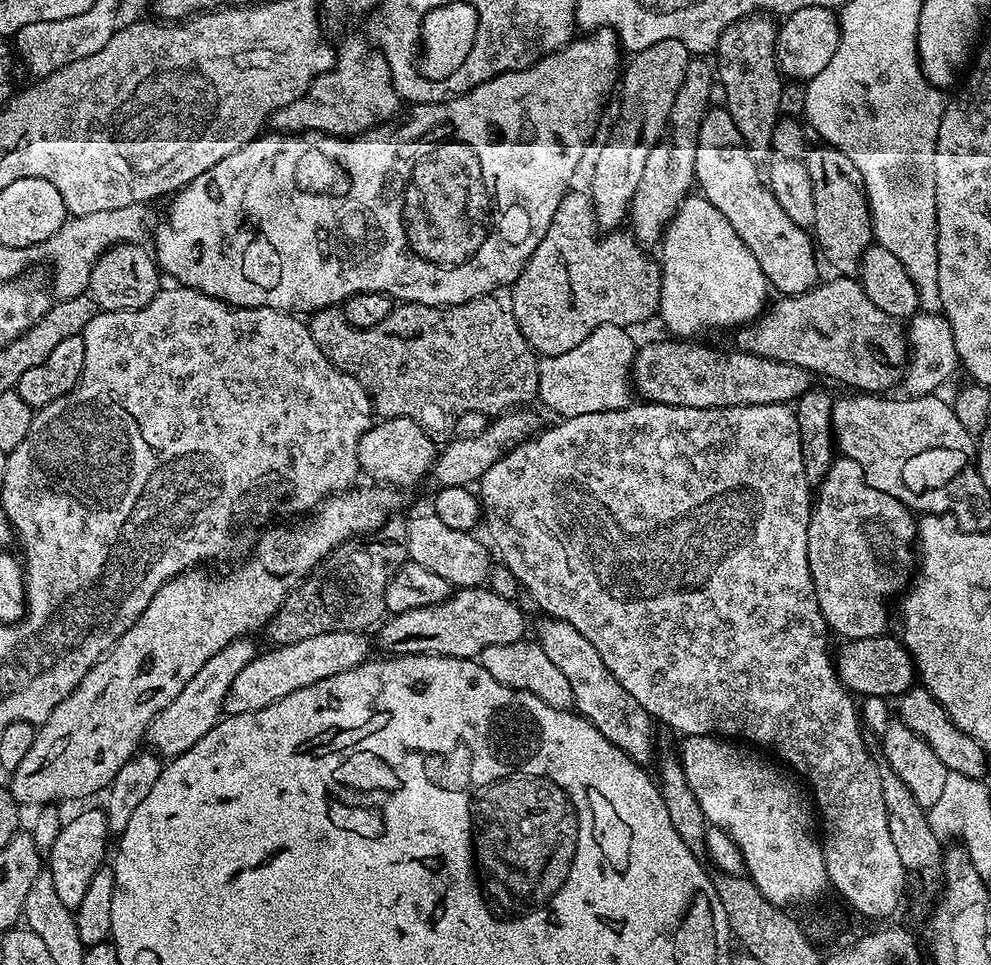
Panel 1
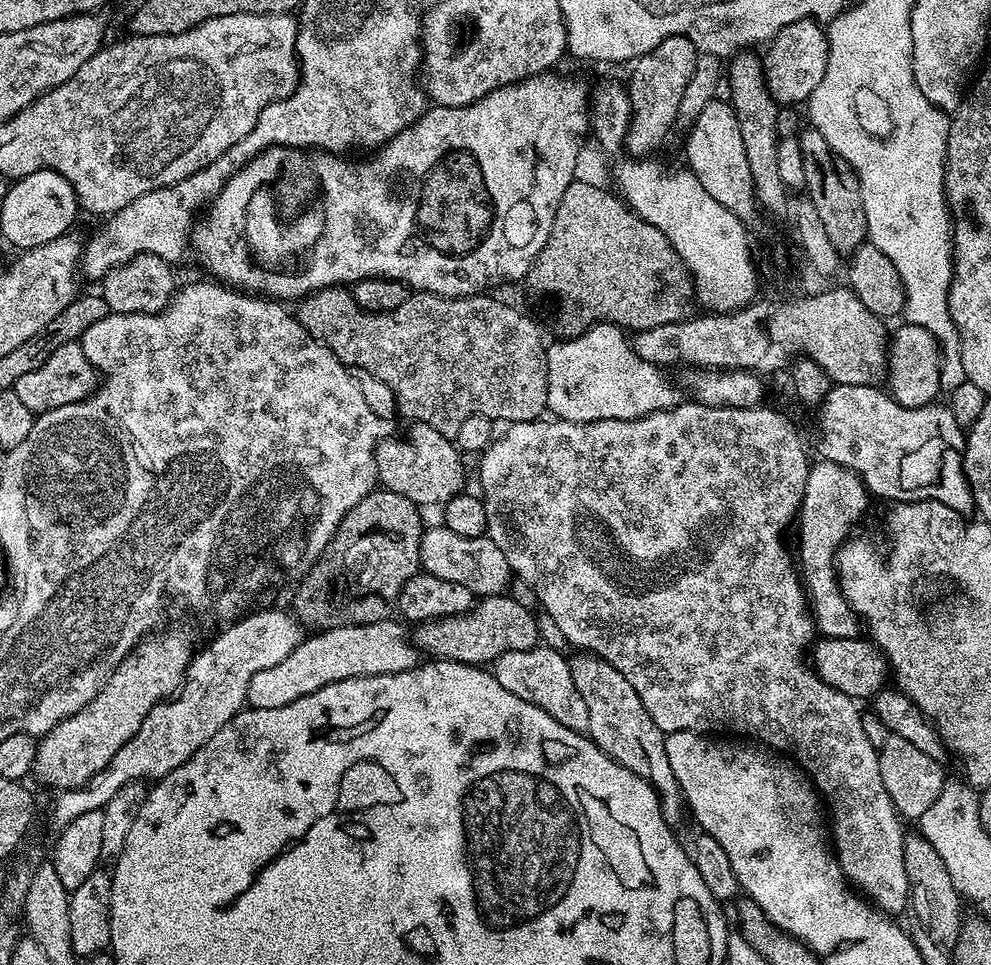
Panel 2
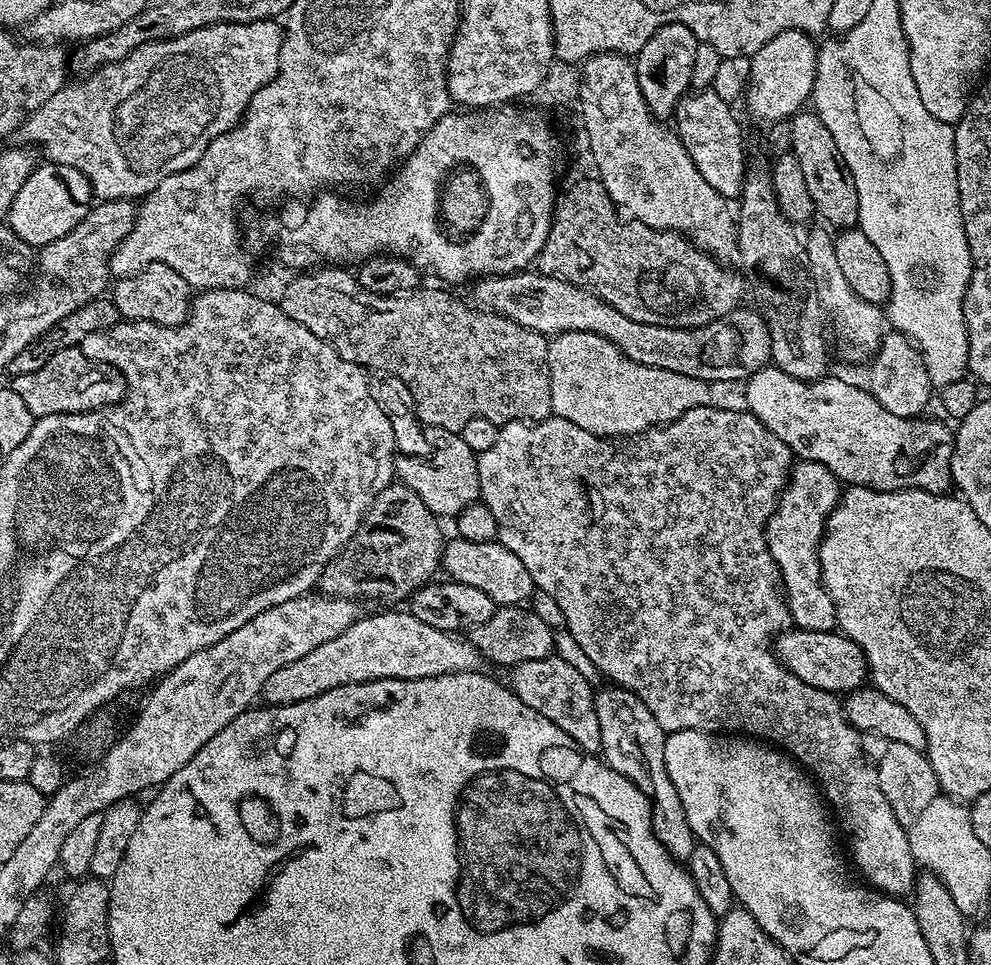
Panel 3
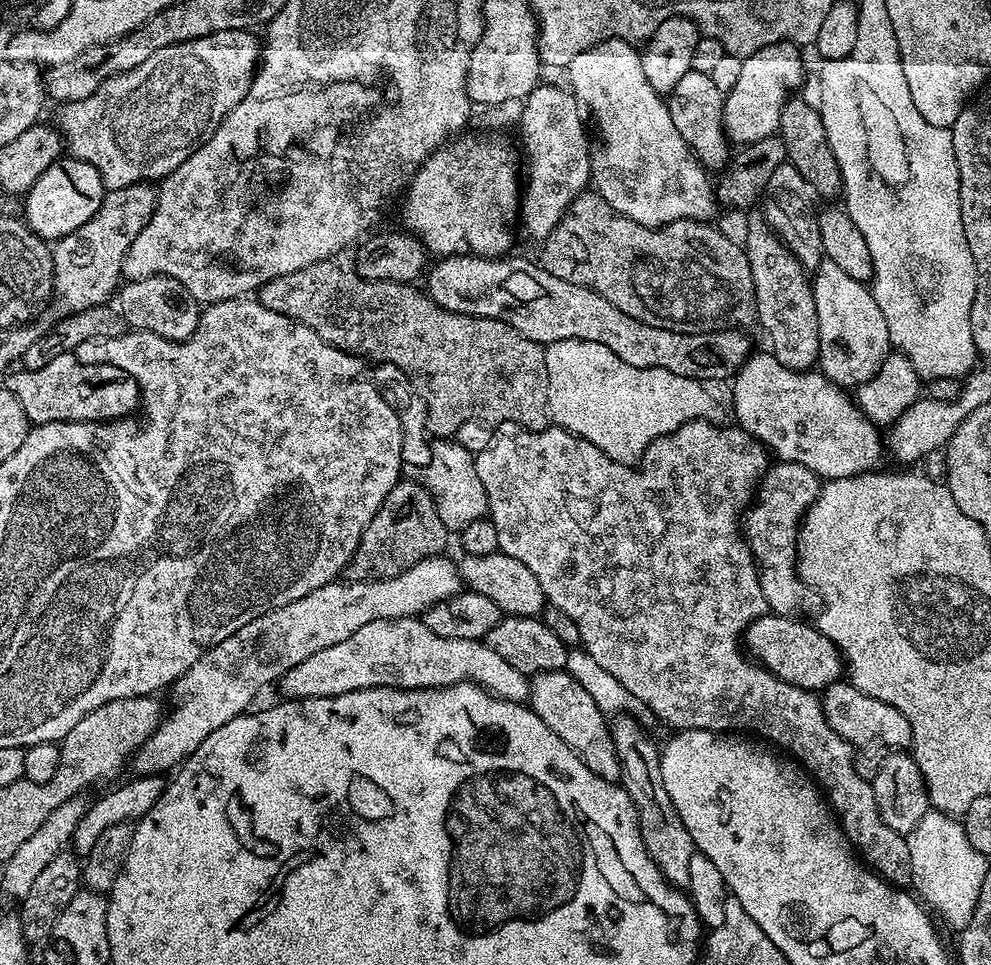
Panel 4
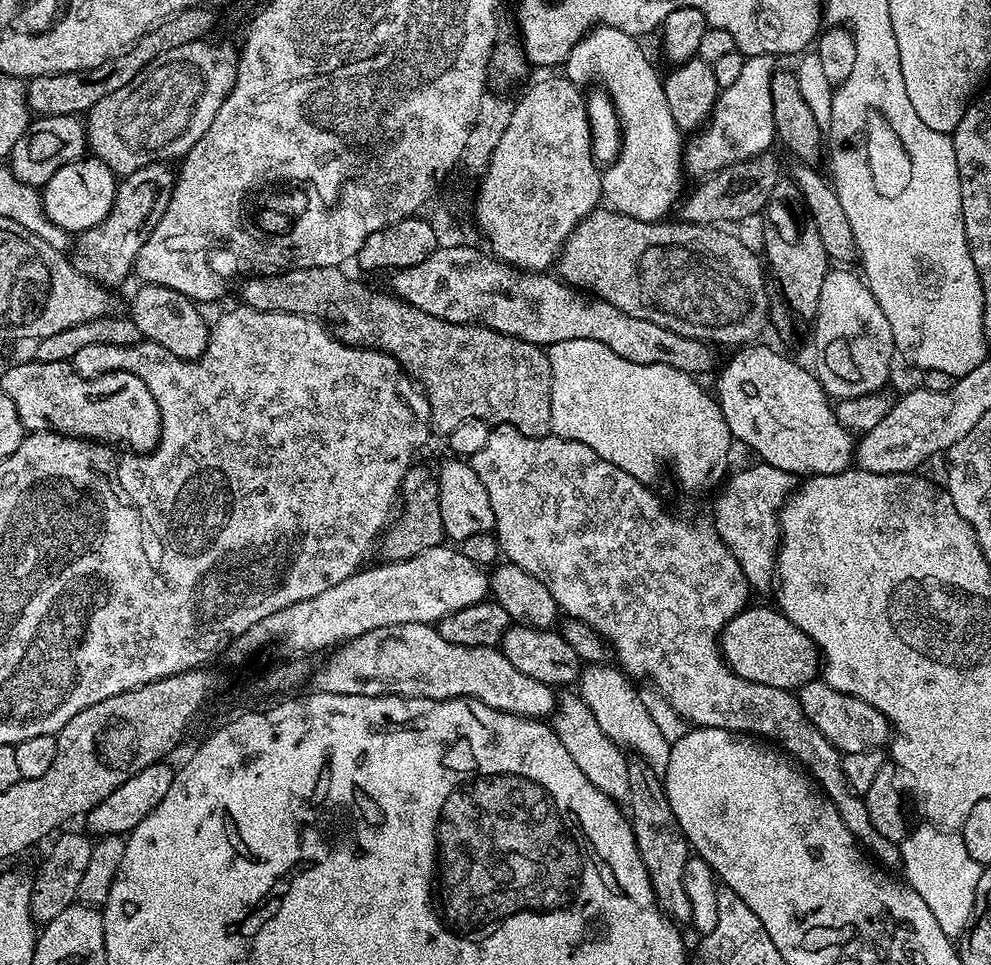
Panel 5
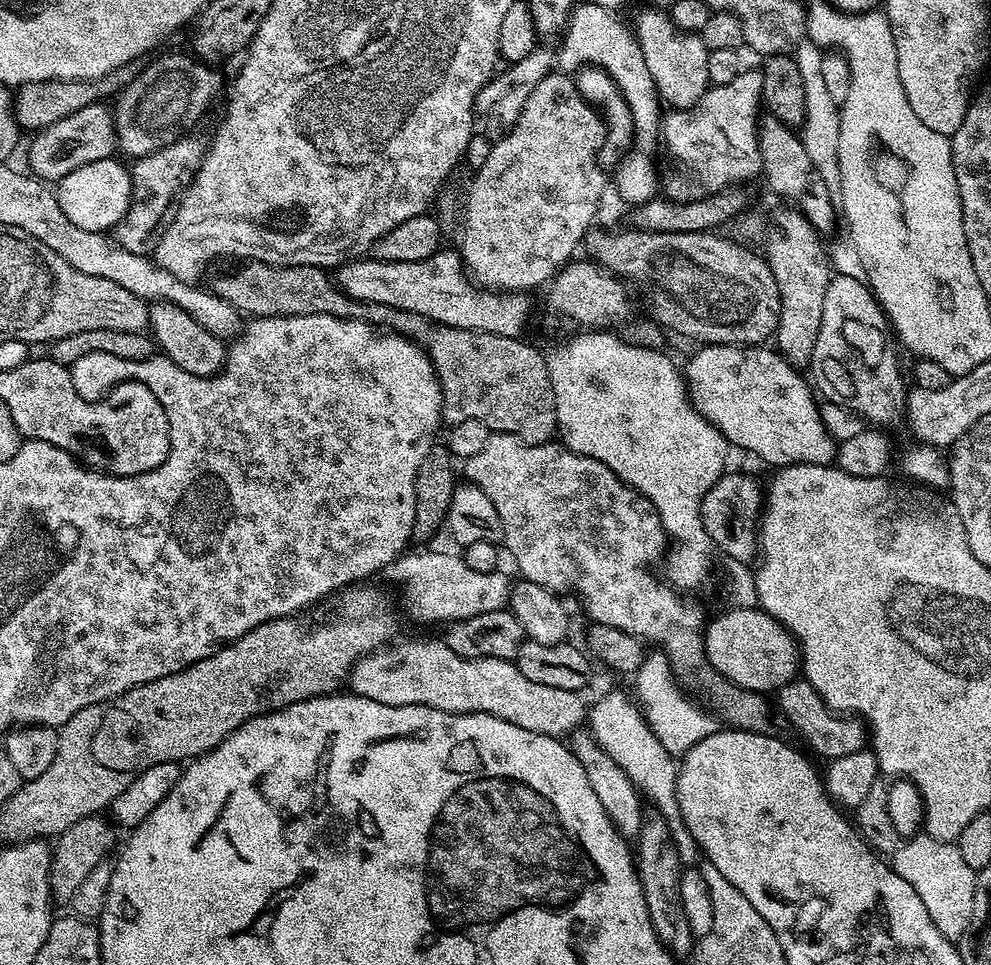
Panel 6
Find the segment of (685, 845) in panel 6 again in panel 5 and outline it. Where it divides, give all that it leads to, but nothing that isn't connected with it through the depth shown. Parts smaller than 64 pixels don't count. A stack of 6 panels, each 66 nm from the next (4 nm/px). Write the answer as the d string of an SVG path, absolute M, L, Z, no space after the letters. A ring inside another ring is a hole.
M589 663L581 671L578 691L586 706L594 710L594 718L597 719L598 726L602 726L602 734L606 734L606 738L629 753L637 752L640 755L637 757L642 758L643 763L662 774L670 762L672 744L662 738L662 730L658 730L654 718L650 718L650 710L644 705L643 695L639 691L636 693L631 683L633 681L611 663Z

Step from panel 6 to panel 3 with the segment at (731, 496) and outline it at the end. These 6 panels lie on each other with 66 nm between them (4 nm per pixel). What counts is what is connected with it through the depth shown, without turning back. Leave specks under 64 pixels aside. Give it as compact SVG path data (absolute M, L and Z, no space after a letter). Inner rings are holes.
M800 460L793 467L788 486L781 492L772 517L764 527L768 549L780 572L780 583L788 602L788 613L792 616L792 624L797 628L815 632L831 632L836 628L836 607L826 590L823 578L820 577L820 540L824 536L824 528L828 525L828 515L836 509L841 495L842 481L833 472L826 470L826 466L818 462Z

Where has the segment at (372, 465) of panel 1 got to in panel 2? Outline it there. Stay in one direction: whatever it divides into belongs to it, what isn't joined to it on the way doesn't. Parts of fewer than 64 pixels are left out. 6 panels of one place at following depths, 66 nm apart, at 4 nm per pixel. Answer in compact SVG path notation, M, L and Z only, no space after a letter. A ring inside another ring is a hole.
M413 423L411 427L408 440L399 440L398 437L389 435L377 446L376 475L379 483L387 491L402 494L418 506L443 506L465 487L465 457L455 443L438 430L434 430L434 426Z

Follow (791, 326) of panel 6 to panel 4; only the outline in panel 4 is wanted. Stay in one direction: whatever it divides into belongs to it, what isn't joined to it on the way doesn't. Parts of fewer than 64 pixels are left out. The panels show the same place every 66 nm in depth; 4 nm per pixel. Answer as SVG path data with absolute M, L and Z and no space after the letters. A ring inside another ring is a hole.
M784 163L774 170L769 184L765 186L763 204L762 214L769 226L775 230L776 235L780 237L780 241L790 249L794 258L798 258L802 267L806 270L815 270L822 259L820 250L822 238L816 221L818 197L810 182L806 182L806 178L802 178L802 174L792 164Z

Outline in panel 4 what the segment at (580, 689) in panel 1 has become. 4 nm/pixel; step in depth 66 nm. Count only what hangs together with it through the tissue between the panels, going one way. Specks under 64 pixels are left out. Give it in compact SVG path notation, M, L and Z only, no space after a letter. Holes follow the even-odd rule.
M613 715L610 727L614 738L614 750L620 763L622 787L628 791L636 807L646 854L650 854L650 858L658 866L667 883L674 888L687 889L690 882L690 858L694 849L690 830L686 830L682 818L678 818L678 810L674 810L674 802L670 802L670 794L666 794L666 782L662 782L661 749L658 744L656 748L651 734L644 732L645 725L634 716Z

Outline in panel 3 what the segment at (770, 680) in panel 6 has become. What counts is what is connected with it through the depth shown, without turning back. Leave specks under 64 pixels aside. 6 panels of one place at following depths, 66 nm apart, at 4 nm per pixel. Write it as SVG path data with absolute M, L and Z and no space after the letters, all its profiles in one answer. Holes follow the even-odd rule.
M789 627L780 633L774 641L774 651L780 663L790 670L806 686L814 686L818 690L826 690L837 694L847 694L855 688L865 687L869 679L868 663L862 650L850 637L839 631L815 632L805 628Z

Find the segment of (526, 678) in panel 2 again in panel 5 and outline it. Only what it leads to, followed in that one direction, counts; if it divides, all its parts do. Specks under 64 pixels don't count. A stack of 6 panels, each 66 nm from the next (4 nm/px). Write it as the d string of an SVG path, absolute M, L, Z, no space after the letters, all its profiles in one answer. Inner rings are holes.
M564 690L559 693L558 707L550 723L558 734L562 746L566 746L570 758L574 758L578 770L582 770L582 774L586 774L586 778L590 778L590 782L594 782L594 786L598 786L602 794L617 802L627 801L631 797L630 760L627 760L629 757L625 749L610 738L606 738L606 734L602 734L602 726L598 726L594 710L586 706L579 691Z

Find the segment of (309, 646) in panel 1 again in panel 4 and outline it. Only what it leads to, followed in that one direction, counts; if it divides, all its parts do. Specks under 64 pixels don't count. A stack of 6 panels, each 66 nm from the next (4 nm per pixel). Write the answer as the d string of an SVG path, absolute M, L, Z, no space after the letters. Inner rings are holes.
M411 616L366 622L366 626L350 634L350 638L334 642L334 646L326 646L326 650L318 650L318 654L310 654L310 658L298 662L298 666L286 670L286 674L278 681L281 697L290 700L330 698L363 688L445 688L455 684L478 684L493 696L500 696L504 700L524 702L530 696L529 677L514 670L514 666L510 666L510 662L504 661L499 654L494 654L484 640L442 638L442 634L434 634L434 630L430 630L423 619Z

